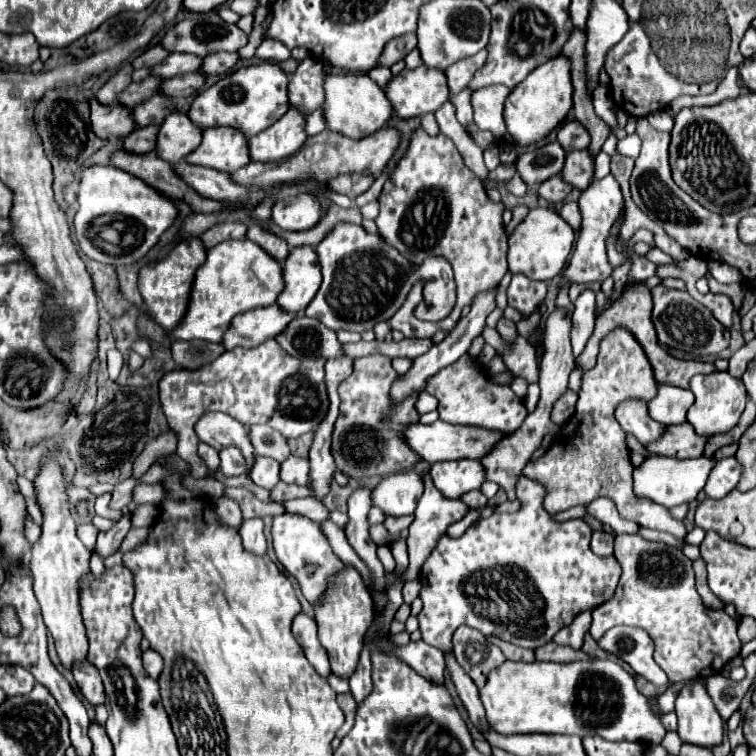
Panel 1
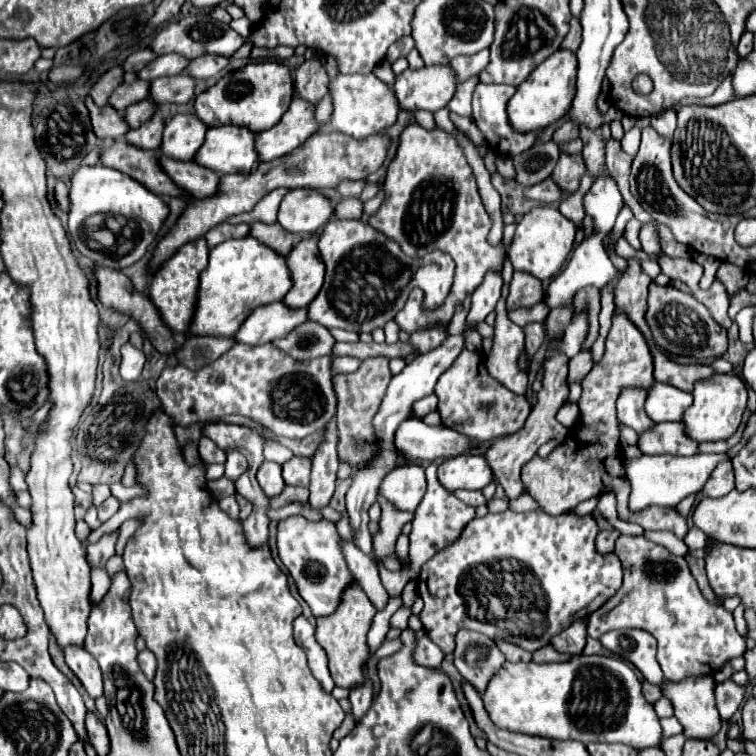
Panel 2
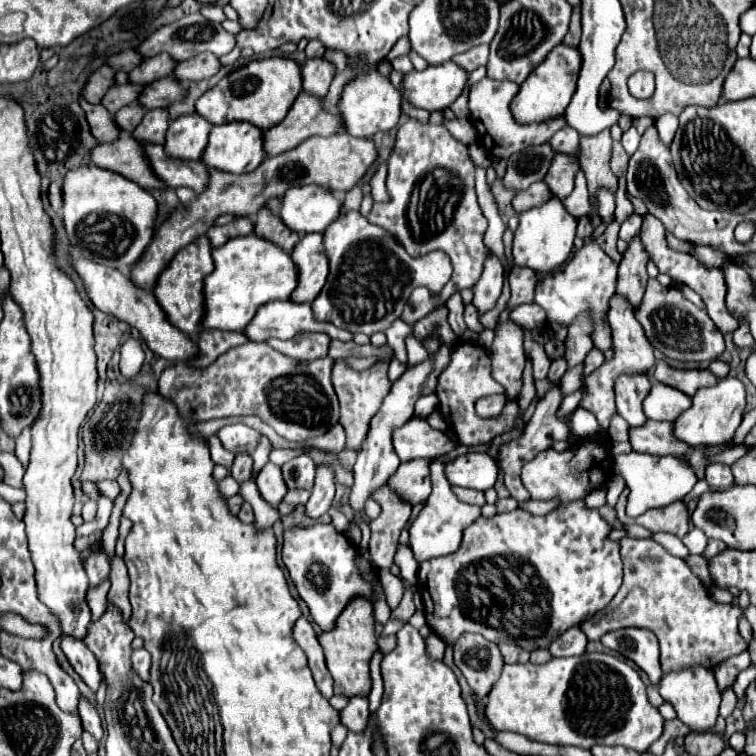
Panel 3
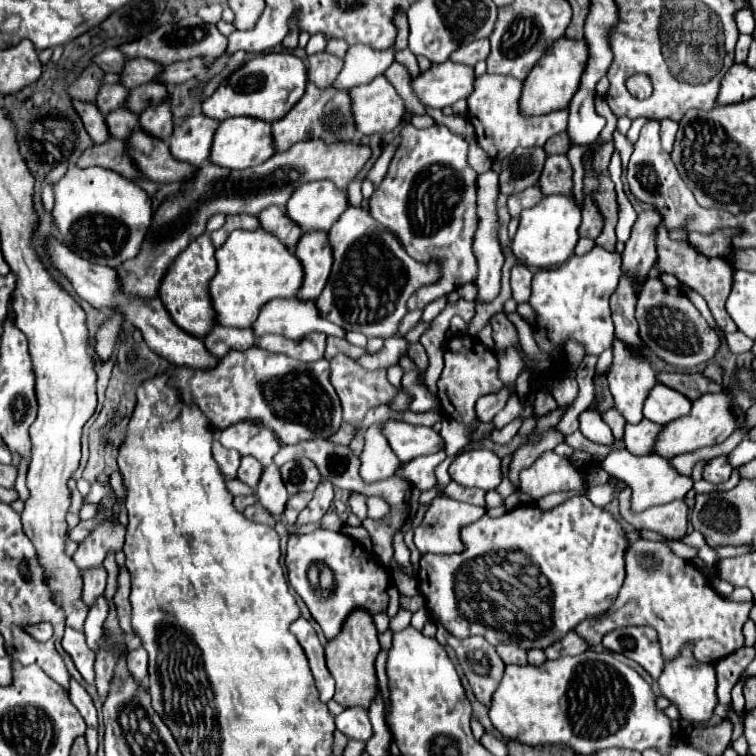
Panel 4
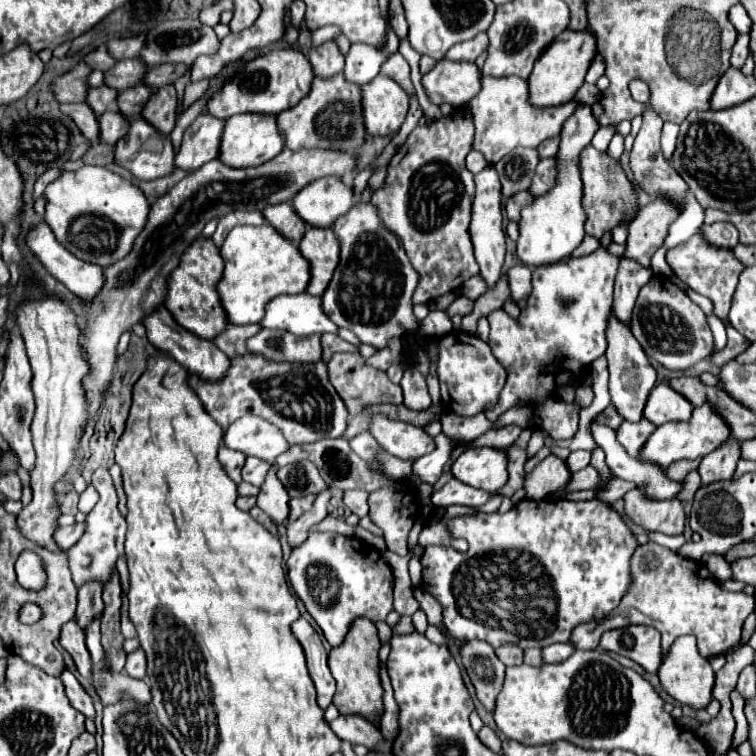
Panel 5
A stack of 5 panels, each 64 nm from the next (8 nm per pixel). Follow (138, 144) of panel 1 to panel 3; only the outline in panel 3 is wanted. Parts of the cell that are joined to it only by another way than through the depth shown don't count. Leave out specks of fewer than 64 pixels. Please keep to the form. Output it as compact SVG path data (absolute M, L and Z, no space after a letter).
M156 108L156 110L148 110L144 114L142 122L134 130L134 138L142 144L144 142L162 144L166 130L168 130L168 110L166 108Z

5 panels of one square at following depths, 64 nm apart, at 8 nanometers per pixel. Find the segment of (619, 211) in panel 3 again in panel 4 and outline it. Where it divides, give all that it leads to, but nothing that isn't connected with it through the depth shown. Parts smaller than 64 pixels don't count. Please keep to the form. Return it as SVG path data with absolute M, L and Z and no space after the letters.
M617 130L613 134L613 142L615 148L619 151L622 160L622 167L627 168L631 154L633 152L633 145L627 137Z

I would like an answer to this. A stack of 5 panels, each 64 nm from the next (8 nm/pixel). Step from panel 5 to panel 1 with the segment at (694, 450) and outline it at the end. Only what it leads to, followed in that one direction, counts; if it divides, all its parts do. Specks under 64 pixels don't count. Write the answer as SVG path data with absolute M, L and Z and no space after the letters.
M718 370L712 374L706 374L706 376L702 376L702 374L694 376L690 382L690 390L694 392L696 402L690 406L686 420L692 422L696 434L706 436L706 438L730 432L738 424L738 418L744 412L744 406L748 400L742 380L730 376L728 372L718 372Z

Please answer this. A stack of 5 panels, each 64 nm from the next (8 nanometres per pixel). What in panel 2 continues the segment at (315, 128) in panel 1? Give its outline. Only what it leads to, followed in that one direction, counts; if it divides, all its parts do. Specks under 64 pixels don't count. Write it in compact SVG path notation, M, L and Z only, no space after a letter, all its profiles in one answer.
M326 94L316 106L316 120L326 124L330 120L330 116L332 116L332 98L330 98L330 94Z

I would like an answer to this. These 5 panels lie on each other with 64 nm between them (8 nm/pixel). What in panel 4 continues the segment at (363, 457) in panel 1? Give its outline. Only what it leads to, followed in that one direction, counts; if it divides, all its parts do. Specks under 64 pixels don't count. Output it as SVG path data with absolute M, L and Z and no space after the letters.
M338 354L336 358L330 360L330 382L340 396L344 422L350 422L354 426L362 422L368 408L389 403L398 392L398 389L386 380L386 370L374 370L374 372L364 370L360 364L356 364L356 360L348 358L346 354Z

